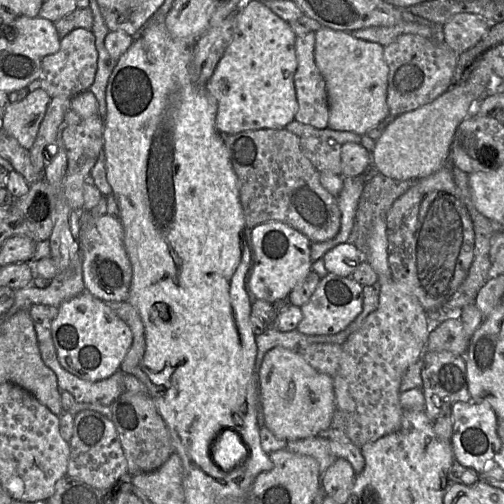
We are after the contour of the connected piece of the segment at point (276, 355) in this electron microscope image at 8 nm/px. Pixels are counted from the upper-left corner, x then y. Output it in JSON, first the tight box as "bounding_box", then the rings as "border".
{"bounding_box":[259,347,336,441],"border":[[[275,347],[269,350],[259,370],[259,398],[264,426],[285,441],[318,436],[329,428],[336,410],[333,378],[317,372],[297,352]]]}

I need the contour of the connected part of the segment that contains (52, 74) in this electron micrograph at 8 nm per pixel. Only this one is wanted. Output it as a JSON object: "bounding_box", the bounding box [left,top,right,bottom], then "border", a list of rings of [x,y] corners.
{"bounding_box":[38,28,98,98],"border":[[[76,28],[60,40],[58,52],[47,55],[41,63],[41,74],[38,79],[40,87],[53,98],[73,96],[86,91],[92,85],[97,70],[98,53],[93,32],[85,28]]]}

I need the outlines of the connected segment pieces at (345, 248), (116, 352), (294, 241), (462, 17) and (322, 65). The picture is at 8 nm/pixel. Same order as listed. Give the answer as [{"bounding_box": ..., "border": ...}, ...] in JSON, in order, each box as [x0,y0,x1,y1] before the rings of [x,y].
[{"bounding_box":[323,242,365,277],"border":[[[345,242],[329,250],[323,260],[328,273],[351,277],[356,267],[365,261],[365,255],[354,244]]]},{"bounding_box":[51,291,133,382],"border":[[[88,291],[59,306],[58,314],[51,323],[51,334],[61,366],[71,374],[89,382],[104,380],[119,371],[133,343],[133,334],[129,326],[105,302]]]},{"bounding_box":[248,222,312,303],"border":[[[282,222],[257,225],[251,233],[253,265],[248,278],[252,295],[268,303],[287,301],[289,294],[312,271],[311,241],[301,232]]]},{"bounding_box":[442,13,491,55],"border":[[[458,13],[442,28],[443,42],[459,55],[482,40],[491,28],[491,23],[479,15]]]},{"bounding_box":[314,26,390,136],"border":[[[325,26],[315,32],[314,56],[326,84],[329,129],[363,136],[390,115],[386,101],[389,68],[383,52],[382,45],[355,38],[350,32]]]}]

